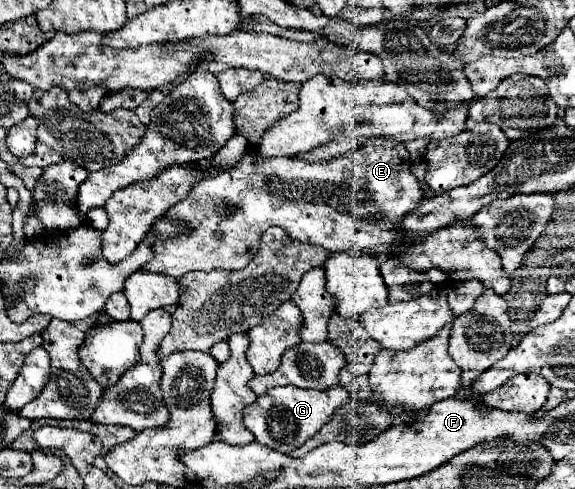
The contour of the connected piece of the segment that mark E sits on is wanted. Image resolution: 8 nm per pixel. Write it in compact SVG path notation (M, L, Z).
M369 139L363 147L353 149L341 157L333 157L329 161L315 161L307 163L301 159L291 161L291 171L287 171L287 157L269 157L261 161L253 161L253 153L245 153L245 157L231 169L211 175L203 181L199 181L187 199L171 207L167 213L173 219L185 221L193 231L185 233L185 237L169 239L155 245L155 257L151 263L147 263L145 271L157 271L171 277L181 277L189 271L213 271L213 269L225 269L235 271L245 267L253 255L257 253L259 237L269 227L281 227L289 231L289 237L319 245L331 253L337 251L363 251L371 249L373 253L383 255L397 255L403 265L407 265L413 271L425 271L431 267L437 267L437 259L457 259L459 269L471 273L477 277L487 289L493 289L497 295L505 295L511 289L511 279L501 267L501 259L493 249L487 249L481 239L477 239L477 233L471 225L453 223L445 229L439 229L437 233L421 239L421 241L401 241L395 231L397 221L413 211L417 203L421 201L423 193L417 183L417 179L409 171L409 153L403 143L397 143L393 139Z

